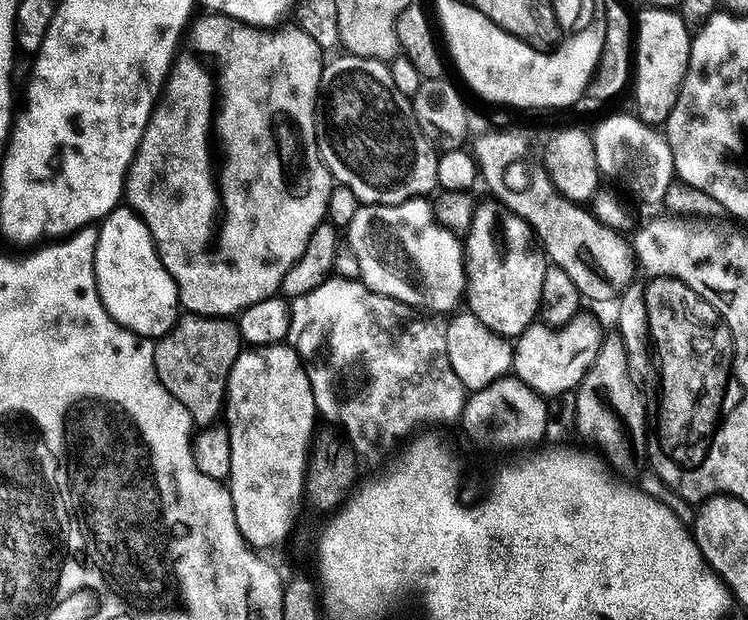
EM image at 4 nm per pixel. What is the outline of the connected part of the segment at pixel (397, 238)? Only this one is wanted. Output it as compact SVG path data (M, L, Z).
M416 196L397 204L360 204L346 234L346 244L358 258L359 279L370 290L428 314L452 314L461 307L468 286L464 245L436 220L431 199Z

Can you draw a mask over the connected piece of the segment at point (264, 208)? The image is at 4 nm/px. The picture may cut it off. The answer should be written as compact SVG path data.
M204 14L198 20L191 25L182 47L177 51L176 59L172 61L168 81L164 83L164 90L160 93L150 122L142 134L142 142L132 159L124 183L124 200L127 207L133 208L142 222L146 222L154 238L158 258L162 258L162 266L166 266L170 278L174 278L181 309L194 316L232 318L245 308L254 306L254 302L262 302L280 292L286 270L290 270L290 266L302 258L302 250L306 250L310 234L314 234L319 224L325 223L327 202L330 201L334 181L318 150L316 109L326 56L318 42L314 42L314 38L310 38L310 34L306 34L299 26L284 26L277 30L255 28L241 20L219 14Z

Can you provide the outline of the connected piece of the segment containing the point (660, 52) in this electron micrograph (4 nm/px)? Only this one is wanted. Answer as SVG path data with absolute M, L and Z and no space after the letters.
M651 6L641 10L640 20L638 16L634 24L634 112L644 124L660 126L668 119L688 69L692 37L690 25L683 20L679 11Z

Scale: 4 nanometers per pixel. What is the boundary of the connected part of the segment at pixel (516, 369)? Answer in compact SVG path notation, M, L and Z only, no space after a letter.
M577 314L566 326L550 328L534 322L521 336L515 337L512 349L512 372L539 396L553 398L563 392L571 393L582 382L586 370L594 362L600 349L602 331L585 314Z

